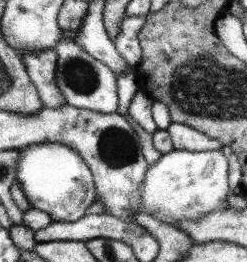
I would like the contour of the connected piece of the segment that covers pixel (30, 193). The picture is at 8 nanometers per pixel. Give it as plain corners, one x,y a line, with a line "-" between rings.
39,143
18,149
16,160
16,181
21,185
24,198
31,208
46,213
52,222
71,223
85,215
88,207
96,200
93,177
82,158
68,146
59,143

